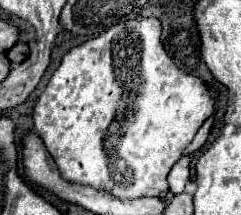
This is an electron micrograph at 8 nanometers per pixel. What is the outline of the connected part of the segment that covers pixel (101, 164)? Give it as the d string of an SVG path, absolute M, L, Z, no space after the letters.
M137 17L137 19L125 19L113 27L109 27L105 33L73 47L71 51L65 53L65 57L61 59L61 65L57 67L57 71L53 73L51 81L47 83L45 91L39 95L35 109L33 109L33 123L35 123L35 131L41 135L47 151L51 153L51 157L55 159L63 179L79 183L79 185L89 185L95 189L103 189L113 193L115 197L123 197L123 199L139 199L139 197L151 197L151 195L161 195L165 191L169 191L169 181L167 175L171 171L171 167L175 165L175 161L183 155L185 147L193 141L195 133L199 131L199 127L203 125L203 121L215 111L213 107L213 99L209 95L207 85L199 79L193 77L189 73L185 73L183 69L179 69L173 61L173 57L165 51L163 43L161 43L161 21L157 17Z

